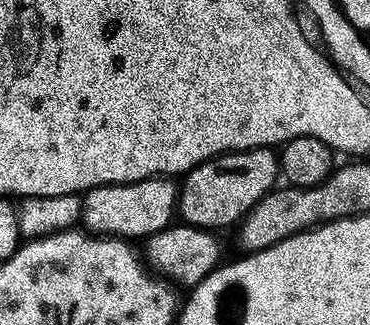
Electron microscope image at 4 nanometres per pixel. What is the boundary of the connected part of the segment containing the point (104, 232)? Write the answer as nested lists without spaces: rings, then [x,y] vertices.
[[[171,177],[95,187],[82,196],[82,226],[88,232],[104,237],[118,237],[128,241],[146,240],[148,236],[172,225],[179,206],[179,190],[176,180]]]

